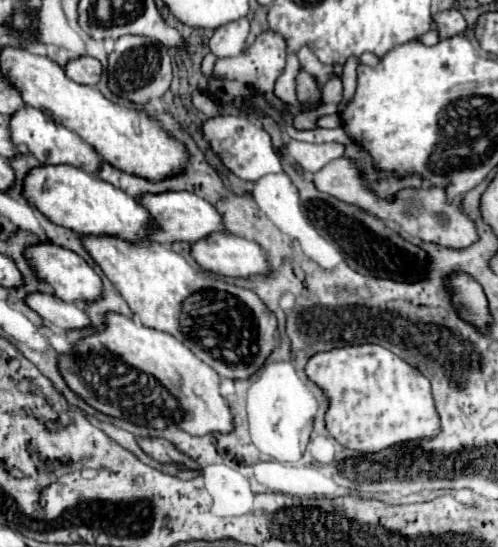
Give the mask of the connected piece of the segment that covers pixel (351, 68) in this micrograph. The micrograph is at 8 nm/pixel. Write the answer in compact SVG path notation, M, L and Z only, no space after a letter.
M350 57L346 61L345 65L343 66L343 77L342 83L344 87L343 92L343 100L338 107L338 113L346 107L346 103L352 99L354 96L354 91L356 90L356 83L357 83L357 67L359 65L359 61L356 57Z

